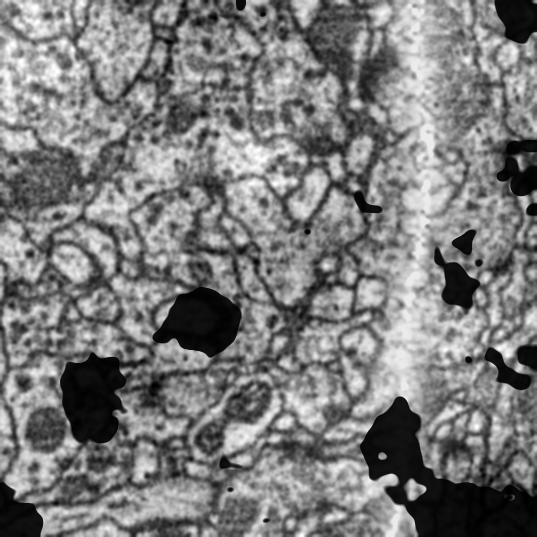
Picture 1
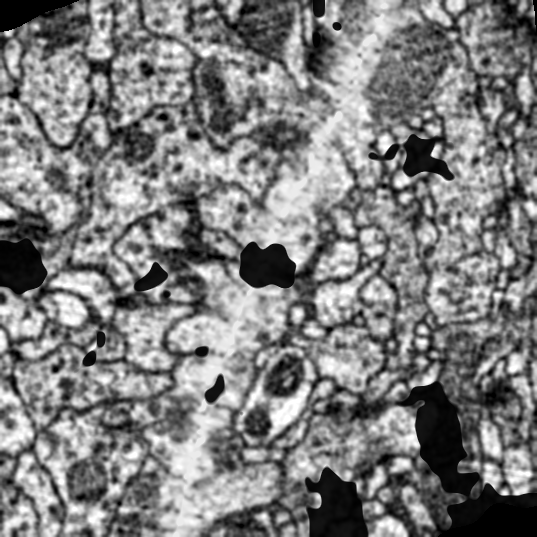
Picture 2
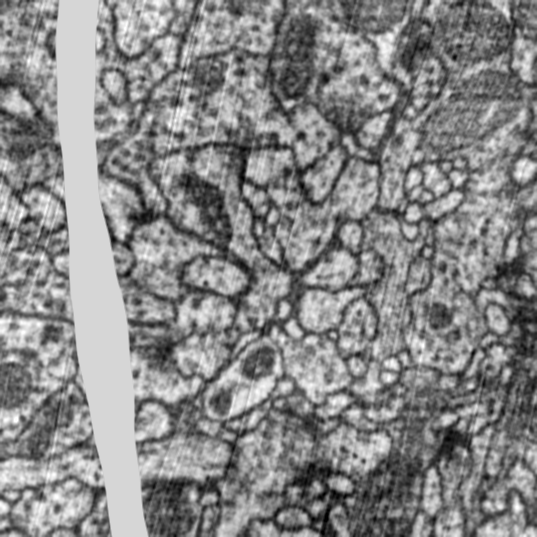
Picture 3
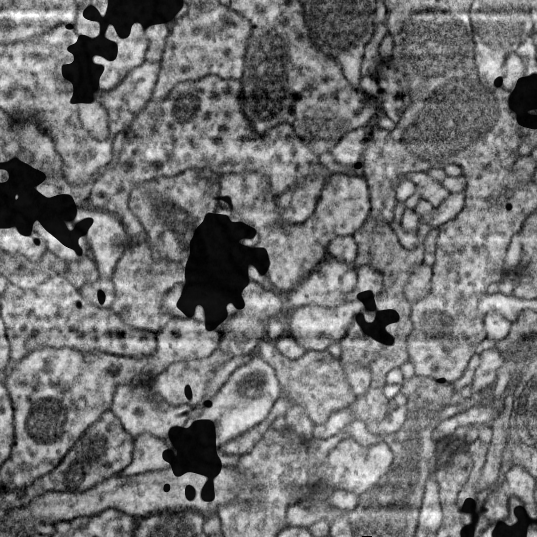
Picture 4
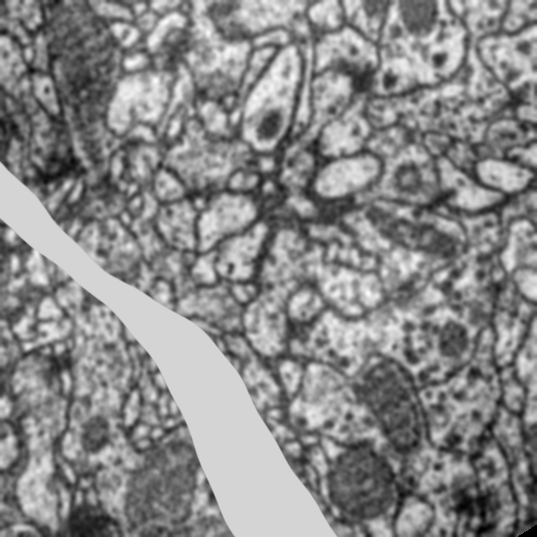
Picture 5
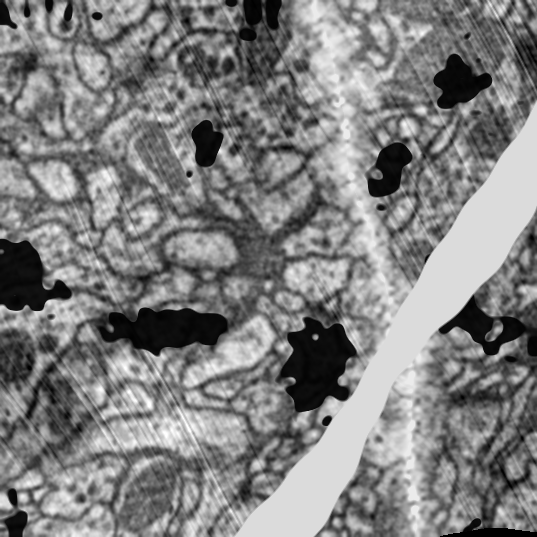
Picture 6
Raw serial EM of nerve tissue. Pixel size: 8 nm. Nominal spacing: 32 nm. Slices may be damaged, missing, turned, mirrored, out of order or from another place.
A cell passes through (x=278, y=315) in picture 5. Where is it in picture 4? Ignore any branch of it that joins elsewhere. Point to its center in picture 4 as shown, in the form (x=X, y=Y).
(x=289, y=253)

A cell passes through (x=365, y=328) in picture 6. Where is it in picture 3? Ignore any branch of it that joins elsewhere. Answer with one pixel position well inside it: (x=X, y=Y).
(x=357, y=365)

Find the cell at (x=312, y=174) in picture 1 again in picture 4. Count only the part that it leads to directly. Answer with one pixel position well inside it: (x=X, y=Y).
(x=299, y=204)

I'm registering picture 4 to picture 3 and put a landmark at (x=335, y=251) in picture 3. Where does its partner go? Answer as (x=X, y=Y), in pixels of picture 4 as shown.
(x=328, y=268)

